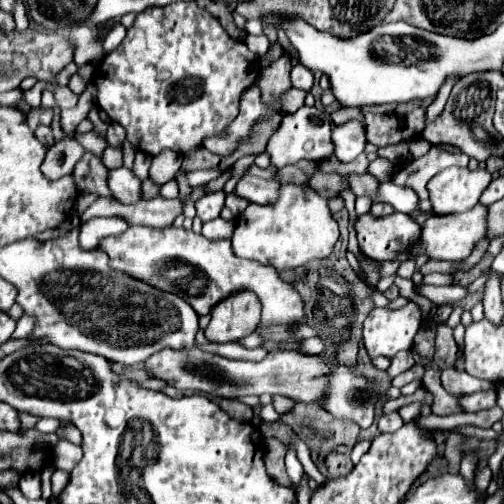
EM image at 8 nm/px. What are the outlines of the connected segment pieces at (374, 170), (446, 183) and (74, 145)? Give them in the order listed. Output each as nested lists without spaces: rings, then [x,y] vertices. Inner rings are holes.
[[[378,157],[376,161],[372,161],[372,163],[370,163],[368,173],[372,173],[378,181],[386,183],[386,181],[390,179],[390,175],[392,175],[392,169],[394,169],[392,161],[388,161],[388,159],[384,159],[384,157]]]
[[[448,167],[428,181],[428,193],[434,213],[468,211],[478,201],[484,189],[490,185],[492,175],[486,169]]]
[[[66,135],[62,141],[54,143],[48,149],[48,155],[42,163],[42,173],[48,179],[60,179],[62,175],[72,173],[74,165],[80,161],[84,153],[86,149],[72,135]]]

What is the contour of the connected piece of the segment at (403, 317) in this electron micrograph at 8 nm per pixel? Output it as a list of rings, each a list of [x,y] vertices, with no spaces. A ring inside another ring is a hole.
[[[408,301],[404,307],[400,309],[384,309],[384,307],[374,307],[370,311],[370,315],[364,321],[364,347],[368,351],[368,355],[374,357],[394,357],[398,351],[410,351],[414,347],[414,337],[418,335],[422,327],[422,311],[418,307],[418,303]]]

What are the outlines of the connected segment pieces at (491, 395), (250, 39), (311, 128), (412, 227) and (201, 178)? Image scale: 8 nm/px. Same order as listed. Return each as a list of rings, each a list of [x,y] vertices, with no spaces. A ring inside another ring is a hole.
[[[494,389],[490,391],[478,391],[466,397],[460,397],[460,405],[464,411],[482,411],[482,409],[492,409],[496,405],[498,393]]]
[[[248,35],[244,43],[248,49],[258,56],[264,55],[269,47],[268,39],[265,35]]]
[[[300,107],[296,113],[290,113],[288,117],[282,119],[280,127],[274,131],[266,145],[266,153],[270,155],[270,161],[274,167],[286,167],[292,163],[298,163],[300,159],[326,159],[334,153],[334,143],[332,143],[332,121],[326,119],[324,111],[318,107]]]
[[[364,213],[354,223],[360,249],[376,261],[396,259],[396,251],[408,243],[408,239],[416,239],[416,231],[420,225],[406,213],[390,213],[386,217],[374,217],[372,213]]]
[[[196,171],[196,173],[186,173],[184,177],[188,179],[190,187],[196,187],[196,185],[202,185],[206,181],[212,181],[220,175],[220,171]]]

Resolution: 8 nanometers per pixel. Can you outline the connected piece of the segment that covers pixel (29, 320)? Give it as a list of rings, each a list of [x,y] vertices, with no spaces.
[[[22,315],[20,319],[18,319],[18,325],[16,325],[16,335],[14,337],[28,337],[28,335],[32,335],[32,327],[34,327],[34,323],[36,323],[36,317],[30,317],[30,315]]]

